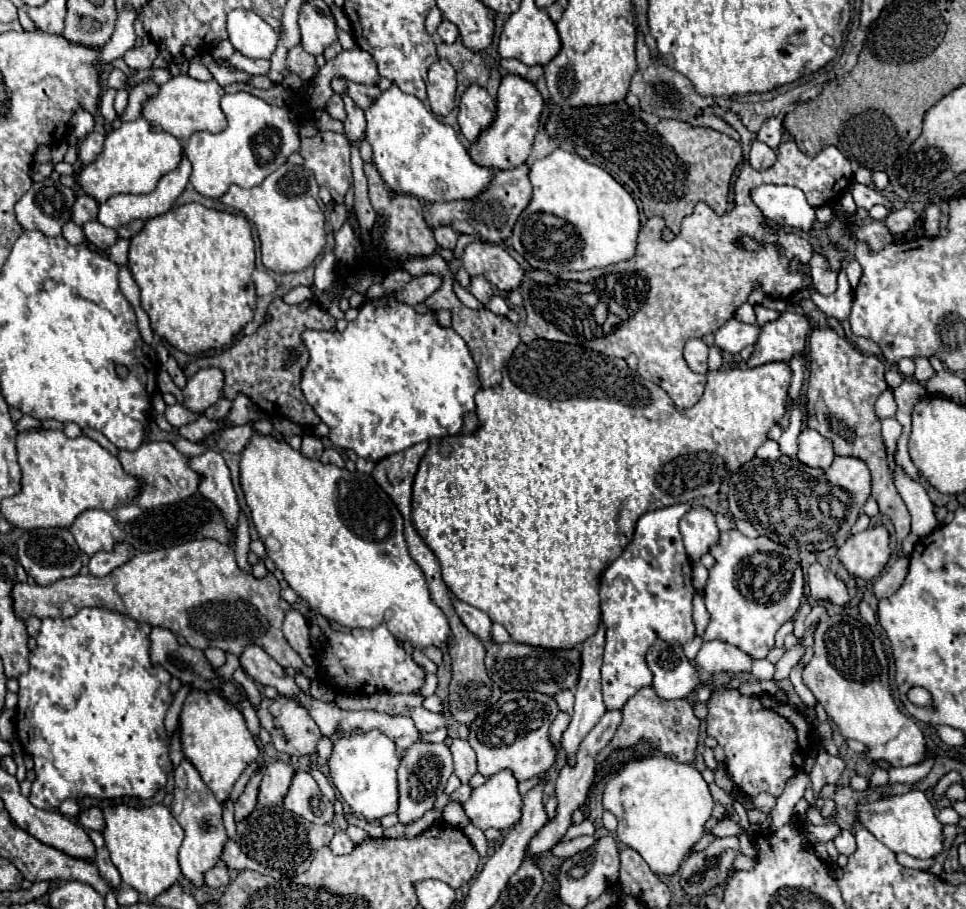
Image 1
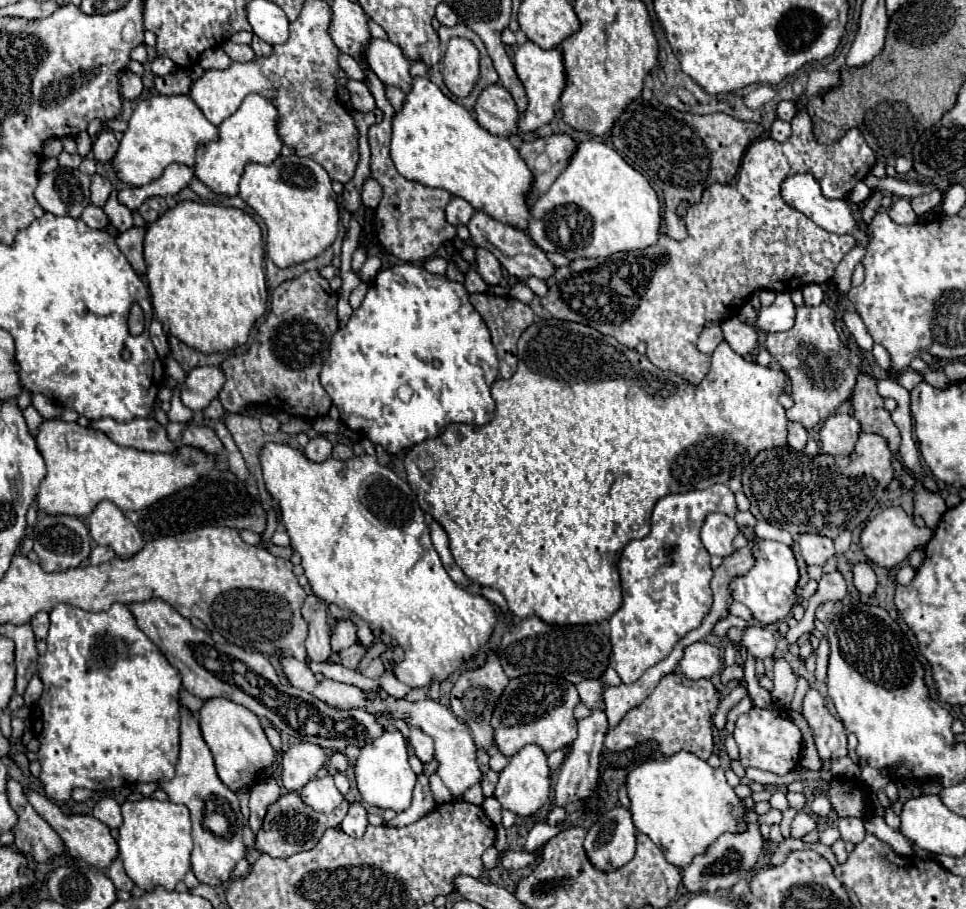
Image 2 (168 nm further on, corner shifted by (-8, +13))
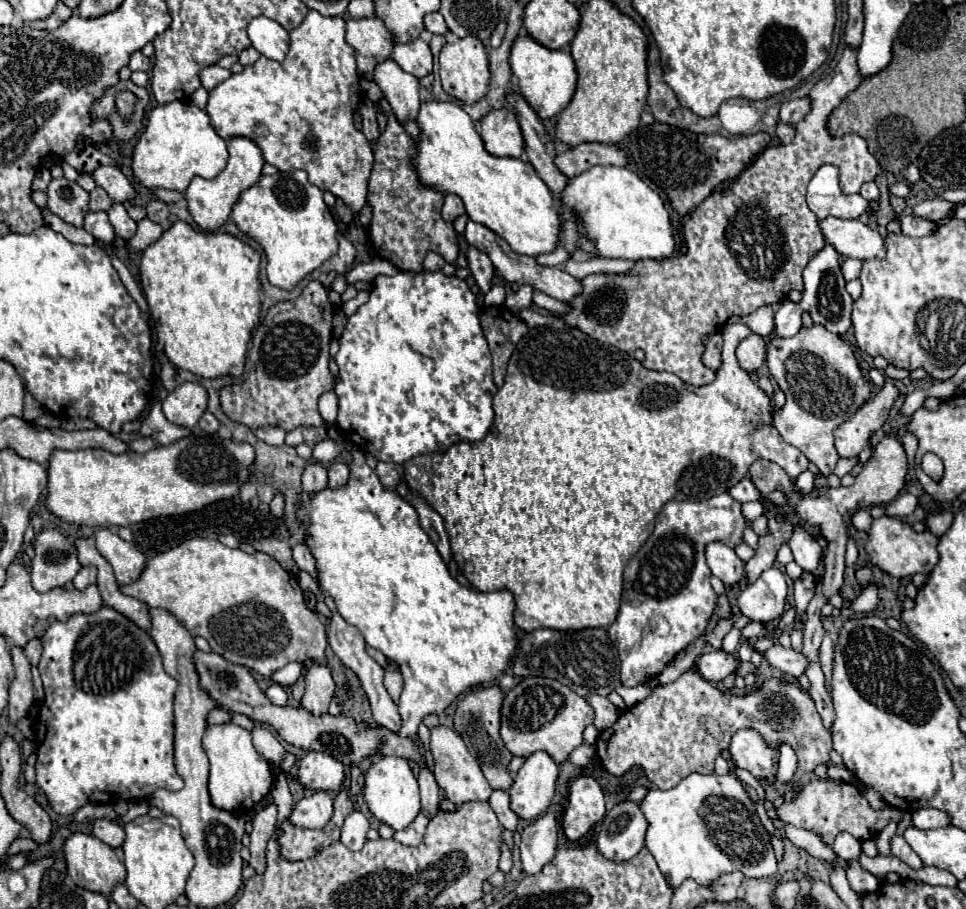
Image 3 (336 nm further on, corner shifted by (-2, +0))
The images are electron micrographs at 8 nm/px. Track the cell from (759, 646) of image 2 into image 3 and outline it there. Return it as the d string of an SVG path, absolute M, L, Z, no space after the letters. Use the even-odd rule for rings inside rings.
M773 644L767 652L763 652L763 656L769 660L771 666L775 666L781 672L791 674L795 678L805 674L805 670L809 666L809 660L805 658L803 652L797 652L793 648L783 648L781 644Z

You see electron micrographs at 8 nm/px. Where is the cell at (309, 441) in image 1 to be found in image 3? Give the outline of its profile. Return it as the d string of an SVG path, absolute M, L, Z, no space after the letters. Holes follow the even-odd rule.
M311 462L303 472L303 490L311 498L327 488L327 470L319 462Z

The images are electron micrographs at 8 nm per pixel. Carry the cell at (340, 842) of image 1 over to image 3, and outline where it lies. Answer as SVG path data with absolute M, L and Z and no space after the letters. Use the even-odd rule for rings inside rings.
M353 812L345 818L343 830L341 830L341 842L351 848L351 850L359 850L365 844L365 834L369 830L369 820L361 814L361 812Z

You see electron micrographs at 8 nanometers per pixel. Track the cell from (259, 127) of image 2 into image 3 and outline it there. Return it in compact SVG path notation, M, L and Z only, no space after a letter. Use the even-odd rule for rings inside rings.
M231 138L227 142L227 146L229 146L229 162L227 162L225 170L211 180L195 176L187 188L187 194L185 194L187 204L189 204L189 212L191 212L193 220L203 230L217 230L229 220L231 210L237 204L241 192L245 192L247 188L251 188L259 180L261 168L265 164L261 150L249 138Z

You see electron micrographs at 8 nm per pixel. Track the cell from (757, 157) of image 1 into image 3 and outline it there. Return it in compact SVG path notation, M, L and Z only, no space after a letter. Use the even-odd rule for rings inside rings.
M779 122L779 124L777 124L777 136L779 136L781 144L789 144L789 142L793 140L793 136L795 136L795 128L793 128L791 124Z

